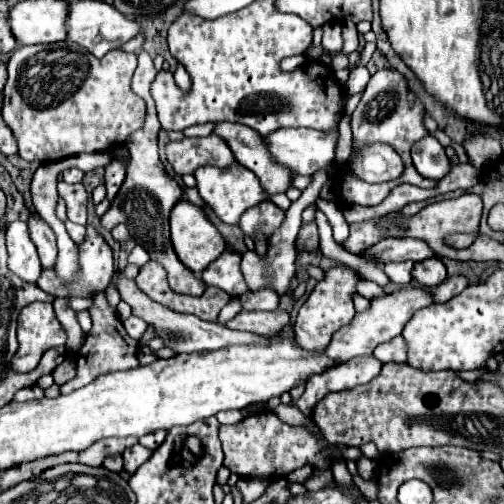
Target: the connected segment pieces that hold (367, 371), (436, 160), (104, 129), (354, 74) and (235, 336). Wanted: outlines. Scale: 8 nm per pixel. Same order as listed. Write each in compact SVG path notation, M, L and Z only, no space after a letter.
M357 356L355 360L343 362L337 368L327 370L325 374L313 376L305 386L303 396L295 402L295 406L299 406L303 410L303 414L311 416L313 406L325 394L355 388L357 384L371 382L381 372L381 366L383 364L375 356Z
M427 136L419 144L415 144L411 156L417 172L429 180L437 182L443 176L447 176L451 170L451 162L445 154L445 148L433 136Z
M67 40L55 44L21 46L9 58L9 78L3 90L3 118L13 130L19 146L19 156L27 162L57 162L81 152L105 152L121 146L145 120L145 100L131 90L131 76L137 68L137 56L111 50L105 58L97 60L79 44Z
M363 66L351 70L349 80L347 80L347 84L345 84L347 94L359 94L359 92L363 92L365 86L367 86L367 82L369 82L369 78L371 78L371 74L369 74L367 68L363 68Z
M119 272L119 278L115 282L119 294L121 294L121 300L127 302L133 310L133 316L139 316L141 320L145 320L157 334L157 338L163 340L165 348L171 348L175 354L183 354L183 352L201 352L201 350L217 350L217 348L223 348L223 346L229 346L229 344L261 344L263 340L257 336L257 334L251 334L251 332L237 332L237 330L229 330L217 322L205 322L197 316L191 316L191 314L179 314L179 312L173 312L157 302L151 302L151 298L147 298L139 288L137 284L131 280L131 278L125 278L121 272Z

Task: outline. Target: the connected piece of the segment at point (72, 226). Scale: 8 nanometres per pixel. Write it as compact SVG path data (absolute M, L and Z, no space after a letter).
M70 220L65 221L65 227L67 227L67 232L71 236L72 240L77 244L81 244L85 240L86 228L71 222Z

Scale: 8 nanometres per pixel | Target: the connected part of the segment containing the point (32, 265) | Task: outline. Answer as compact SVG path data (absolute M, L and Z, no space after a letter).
M11 222L7 226L7 252L9 252L9 268L25 282L37 282L41 274L39 256L35 252L35 244L29 238L27 222Z

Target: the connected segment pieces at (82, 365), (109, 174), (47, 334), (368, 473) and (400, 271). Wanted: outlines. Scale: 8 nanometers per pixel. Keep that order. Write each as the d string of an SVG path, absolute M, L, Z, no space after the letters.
M97 292L91 298L95 302L93 308L89 310L91 318L93 318L93 328L87 334L85 344L77 352L77 378L67 382L67 384L63 384L61 386L61 394L69 394L69 392L73 392L77 388L83 388L83 386L93 382L101 374L117 372L117 370L131 370L131 368L139 366L137 356L135 356L137 354L137 342L125 334L125 328L123 328L121 320L117 318L115 308L111 308L107 304L107 298L105 298L103 292Z
M111 160L105 166L105 186L107 186L107 198L109 200L115 198L123 180L125 180L125 164L119 160Z
M31 302L19 314L17 326L19 350L13 356L13 368L17 372L31 372L45 350L65 346L67 332L55 320L53 304L49 302Z
M361 456L361 458L357 460L357 472L359 472L359 476L361 476L363 480L371 480L371 478L375 476L375 468L377 468L375 460L369 460L369 458L365 458L365 456Z
M405 260L405 262L391 262L391 264L385 264L385 274L389 276L391 282L395 284L409 284L411 282L411 268L413 268L413 262L411 260Z

